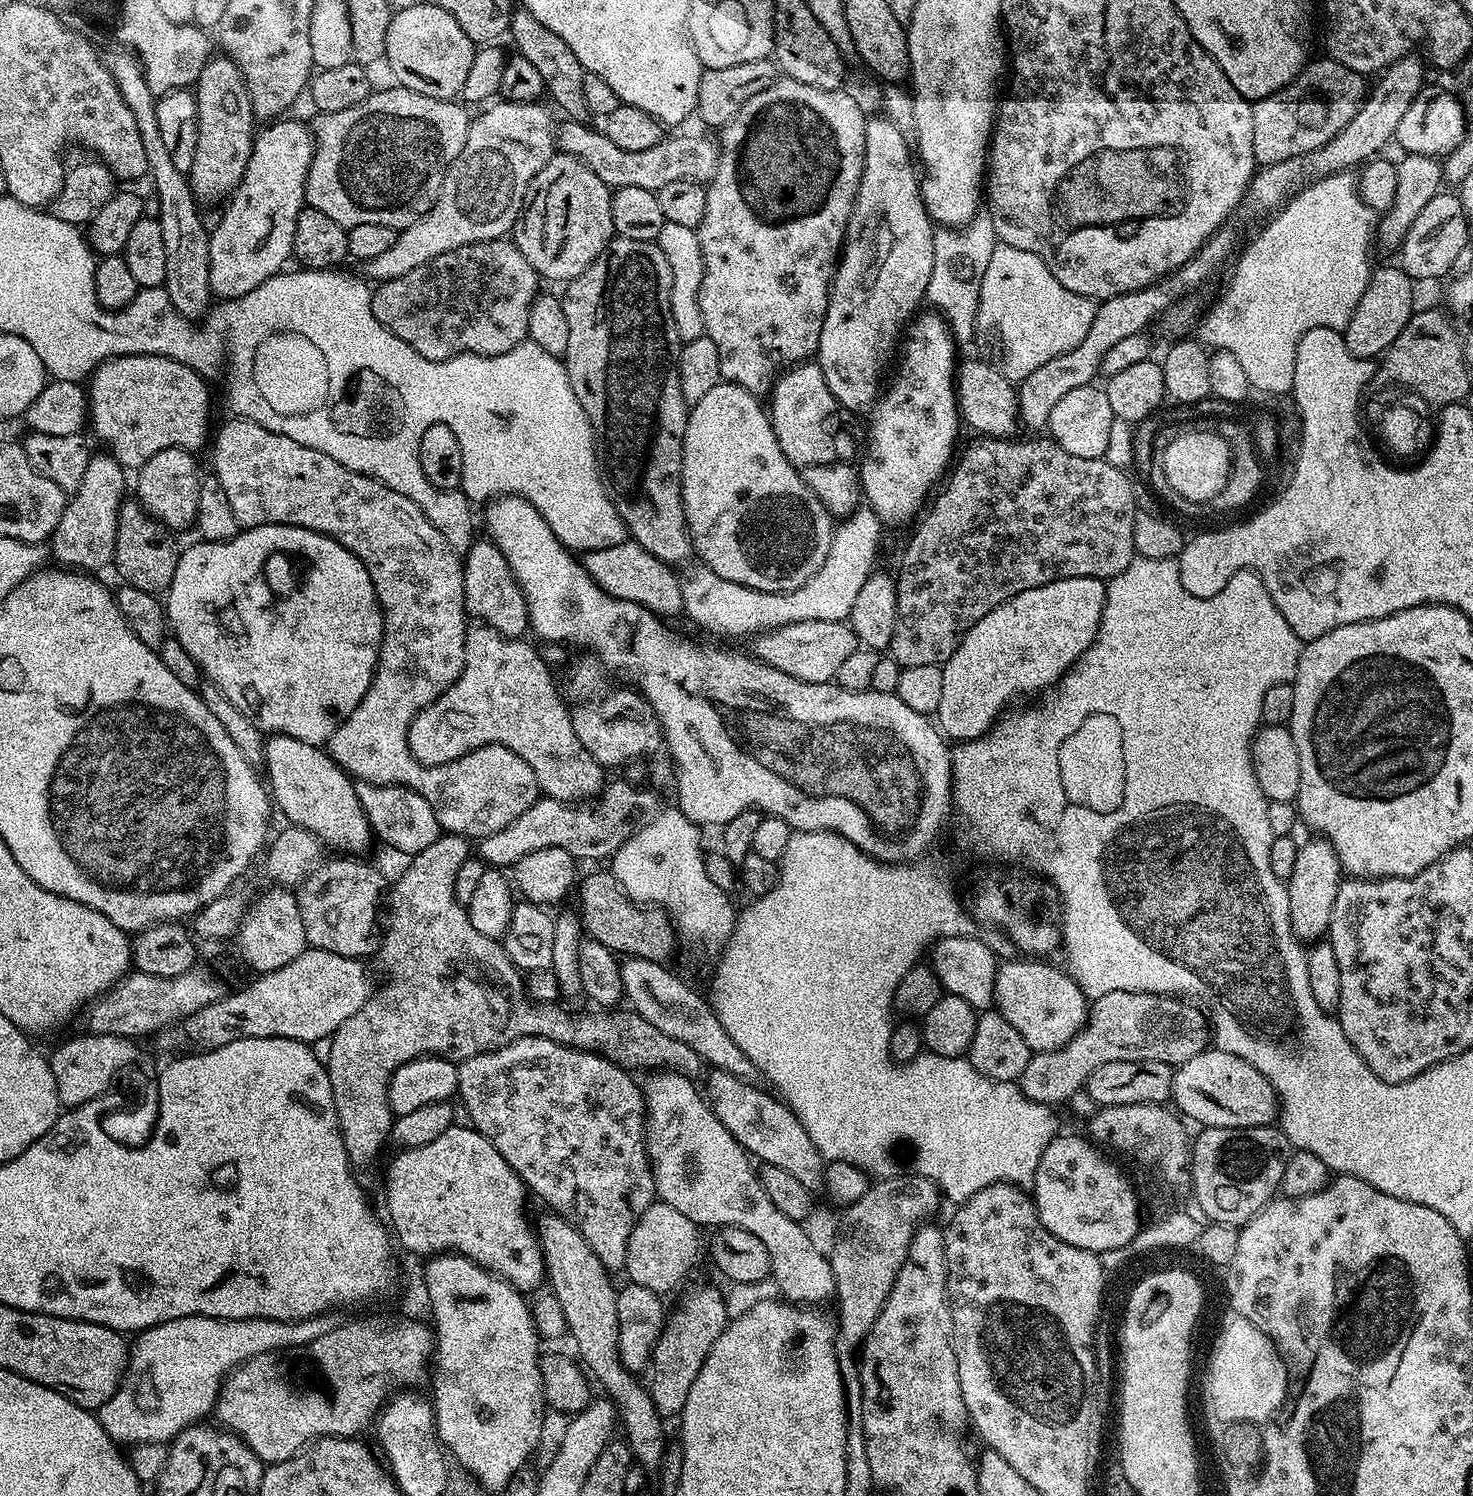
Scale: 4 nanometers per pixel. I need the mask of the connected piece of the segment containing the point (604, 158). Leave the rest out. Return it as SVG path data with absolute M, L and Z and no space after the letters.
M565 119L556 129L556 146L563 155L578 158L606 186L613 190L622 186L642 186L642 190L657 193L662 186L679 180L707 182L712 179L718 166L720 146L715 139L708 136L672 136L665 135L647 150L622 150L614 146L610 138L599 127L591 128L591 123L583 120Z

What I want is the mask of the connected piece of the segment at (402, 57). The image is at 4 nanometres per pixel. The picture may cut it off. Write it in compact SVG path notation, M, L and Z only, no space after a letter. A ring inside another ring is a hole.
M431 2L412 4L393 11L390 30L386 30L384 60L396 75L395 83L430 98L451 100L460 96L470 74L477 45L466 36L454 15Z

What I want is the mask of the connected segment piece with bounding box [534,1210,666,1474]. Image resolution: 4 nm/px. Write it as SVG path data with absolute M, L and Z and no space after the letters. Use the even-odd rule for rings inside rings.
M548 1210L545 1216L535 1217L534 1231L540 1242L546 1284L556 1296L565 1315L567 1335L572 1336L580 1351L578 1360L590 1373L591 1379L604 1387L603 1395L616 1405L623 1435L632 1451L632 1459L642 1465L650 1474L656 1474L664 1460L665 1417L658 1414L647 1387L640 1384L637 1377L622 1362L618 1346L618 1302L617 1285L612 1285L613 1277L598 1262L598 1254L582 1238L580 1231L565 1216L558 1216ZM592 1371L592 1372L591 1372ZM596 1379L596 1380L595 1380Z

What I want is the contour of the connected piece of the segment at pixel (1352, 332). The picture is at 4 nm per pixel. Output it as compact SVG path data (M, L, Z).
M1398 266L1377 267L1373 271L1350 322L1342 329L1350 354L1363 360L1383 357L1384 352L1394 342L1394 338L1402 334L1402 326L1406 326L1406 322L1412 317L1414 311L1412 288L1414 288L1414 281Z

